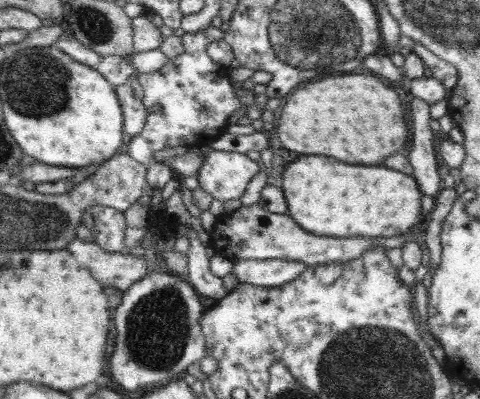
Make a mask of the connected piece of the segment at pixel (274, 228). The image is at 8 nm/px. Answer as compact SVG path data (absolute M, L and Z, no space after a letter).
M258 204L242 206L231 213L224 213L217 217L209 237L211 241L208 249L213 249L216 254L234 261L284 259L298 261L308 266L351 261L351 259L361 257L367 249L373 249L373 247L383 247L387 250L395 247L402 248L407 241L404 234L385 239L317 237L297 225L287 214L271 213L259 207Z

